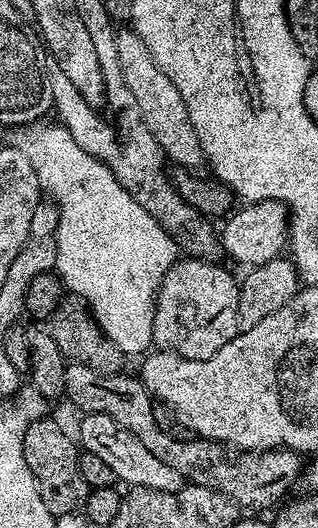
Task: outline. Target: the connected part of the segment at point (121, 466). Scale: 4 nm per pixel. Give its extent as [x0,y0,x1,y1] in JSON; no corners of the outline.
[80,412,183,492]

